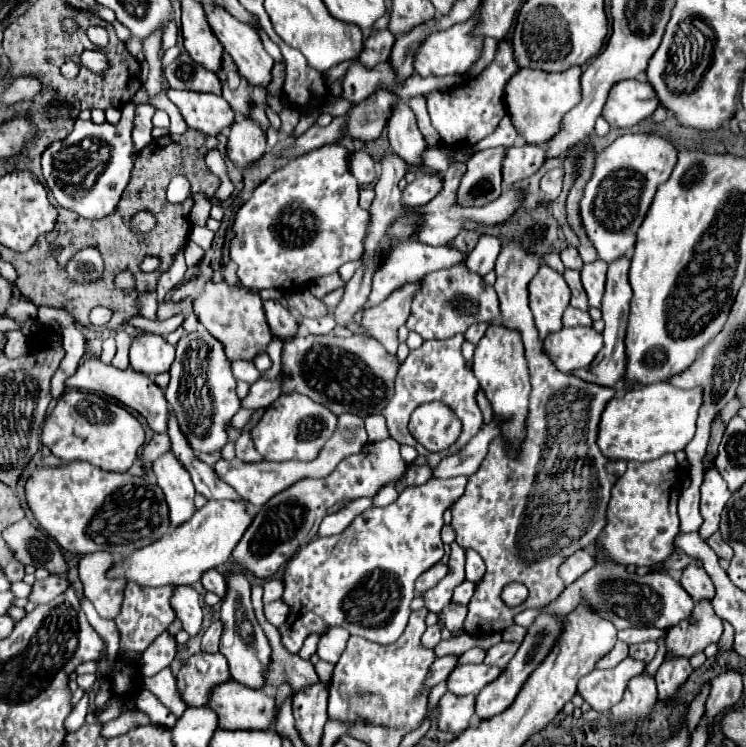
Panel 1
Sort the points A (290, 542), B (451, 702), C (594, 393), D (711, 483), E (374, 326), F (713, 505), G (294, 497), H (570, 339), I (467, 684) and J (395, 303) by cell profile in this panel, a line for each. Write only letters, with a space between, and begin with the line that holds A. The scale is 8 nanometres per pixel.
A G
B
C
D F
E J
H
I

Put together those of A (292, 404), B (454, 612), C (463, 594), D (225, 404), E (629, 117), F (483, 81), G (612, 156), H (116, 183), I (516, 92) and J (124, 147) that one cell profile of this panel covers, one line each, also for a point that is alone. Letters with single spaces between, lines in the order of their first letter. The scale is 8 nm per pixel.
A
B
C
D
E
F
G
H J
I

